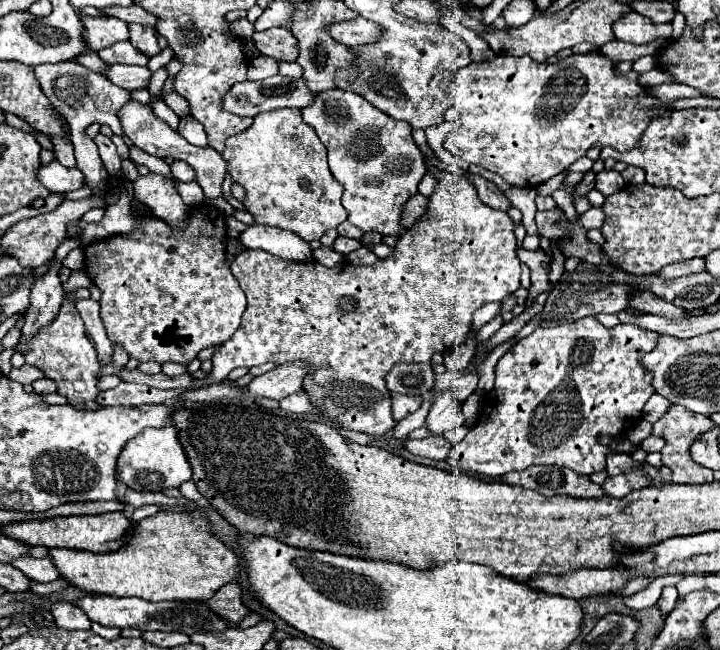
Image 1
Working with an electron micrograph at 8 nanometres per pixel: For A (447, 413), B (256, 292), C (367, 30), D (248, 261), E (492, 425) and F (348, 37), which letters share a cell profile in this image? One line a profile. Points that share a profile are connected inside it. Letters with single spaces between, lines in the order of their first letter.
A
B D
C F
E

